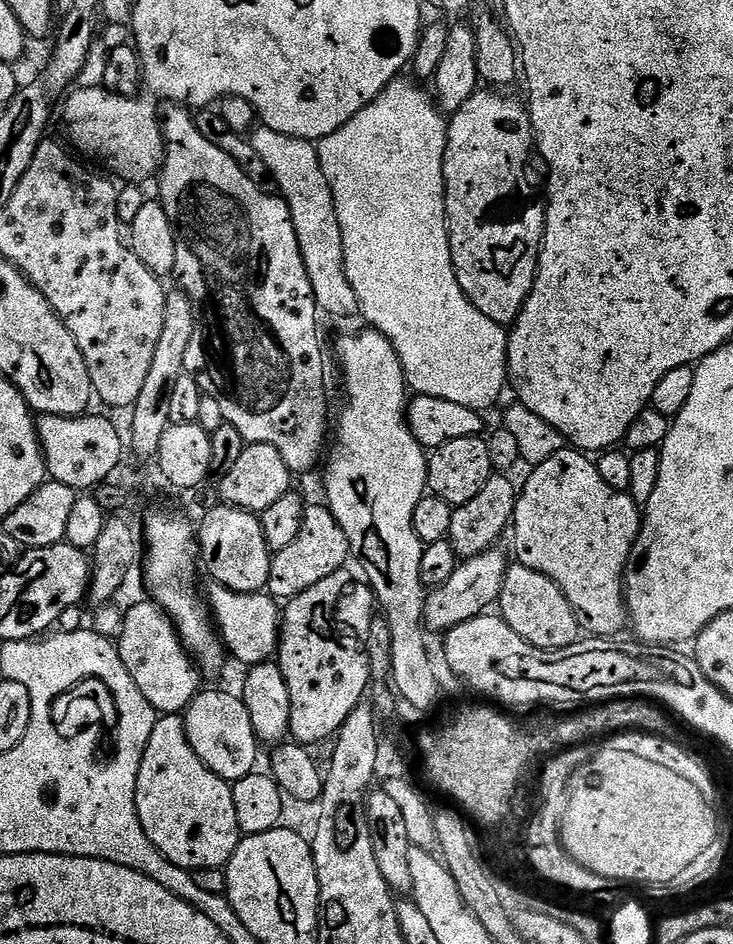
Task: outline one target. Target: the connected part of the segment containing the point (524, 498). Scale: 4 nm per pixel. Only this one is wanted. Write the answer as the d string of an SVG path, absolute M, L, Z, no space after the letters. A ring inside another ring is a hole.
M565 446L560 452L554 454L553 457L547 458L546 462L533 467L528 473L528 481L525 482L524 488L519 489L516 497L516 509L512 515L512 523L510 525L510 540L512 536L512 544L516 547L516 556L514 552L515 563L526 566L530 570L538 570L538 574L546 574L546 578L550 578L562 590L562 594L566 594L566 598L570 602L570 606L576 611L576 617L580 619L583 631L591 634L596 638L612 638L626 628L626 621L629 619L627 607L624 602L624 570L628 566L628 559L632 553L632 544L638 538L640 533L640 521L642 519L641 505L632 501L632 497L627 492L619 492L614 490L614 486L606 486L606 482L602 478L602 474L598 474L596 469L596 460L589 458L585 453L571 447Z

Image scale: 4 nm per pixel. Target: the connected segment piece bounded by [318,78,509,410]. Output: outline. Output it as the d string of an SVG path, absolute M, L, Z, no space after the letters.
M404 79L391 80L376 100L318 144L322 170L334 194L338 226L342 226L346 278L358 294L359 315L364 316L365 325L381 332L394 346L409 389L416 396L446 398L446 402L458 402L458 406L485 410L509 383L509 329L494 318L486 318L458 284L444 197L448 120L415 79Z

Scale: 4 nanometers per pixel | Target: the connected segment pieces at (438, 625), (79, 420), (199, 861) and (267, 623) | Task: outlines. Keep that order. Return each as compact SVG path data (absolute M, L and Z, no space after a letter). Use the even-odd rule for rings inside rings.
M497 546L477 556L461 559L457 563L454 574L442 586L431 589L424 602L424 623L437 633L447 633L448 629L456 628L475 616L485 615L488 608L500 599L500 591L504 585L504 575L510 567L510 556Z
M40 416L36 420L36 433L40 439L40 449L44 452L44 461L48 475L77 490L93 490L105 481L116 476L116 467L126 454L126 445L112 425L109 417L92 416Z
M164 714L157 719L138 770L136 805L146 838L150 838L152 845L179 868L224 868L241 842L242 833L238 826L238 813L234 811L232 784L214 774L214 770L210 770L206 762L194 754L194 746L190 746L186 738L183 715Z
M215 582L209 585L208 592L206 588L208 606L231 659L233 656L241 660L244 666L269 663L277 655L280 643L281 605L267 594L235 592Z

